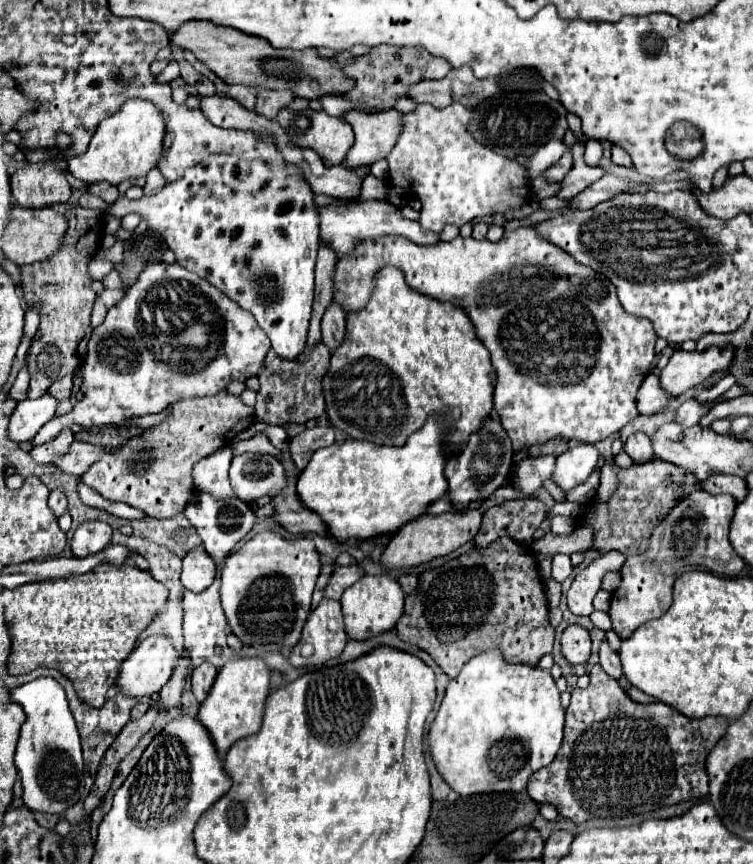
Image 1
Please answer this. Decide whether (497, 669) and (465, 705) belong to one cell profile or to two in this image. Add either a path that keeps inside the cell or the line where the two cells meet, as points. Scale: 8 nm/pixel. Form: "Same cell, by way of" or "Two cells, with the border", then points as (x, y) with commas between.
Same cell, by way of (487, 688)

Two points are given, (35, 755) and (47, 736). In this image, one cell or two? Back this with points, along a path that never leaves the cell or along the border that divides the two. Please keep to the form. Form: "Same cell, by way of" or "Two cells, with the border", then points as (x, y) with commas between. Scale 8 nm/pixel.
Same cell, by way of (47, 749)

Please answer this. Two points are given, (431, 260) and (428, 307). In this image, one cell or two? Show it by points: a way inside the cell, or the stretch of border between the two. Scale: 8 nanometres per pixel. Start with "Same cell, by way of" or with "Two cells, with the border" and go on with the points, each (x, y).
Two cells, with the border (392, 266), (403, 270), (405, 281), (412, 288), (423, 292), (429, 297), (433, 297), (433, 299), (454, 303), (465, 311), (467, 317)

